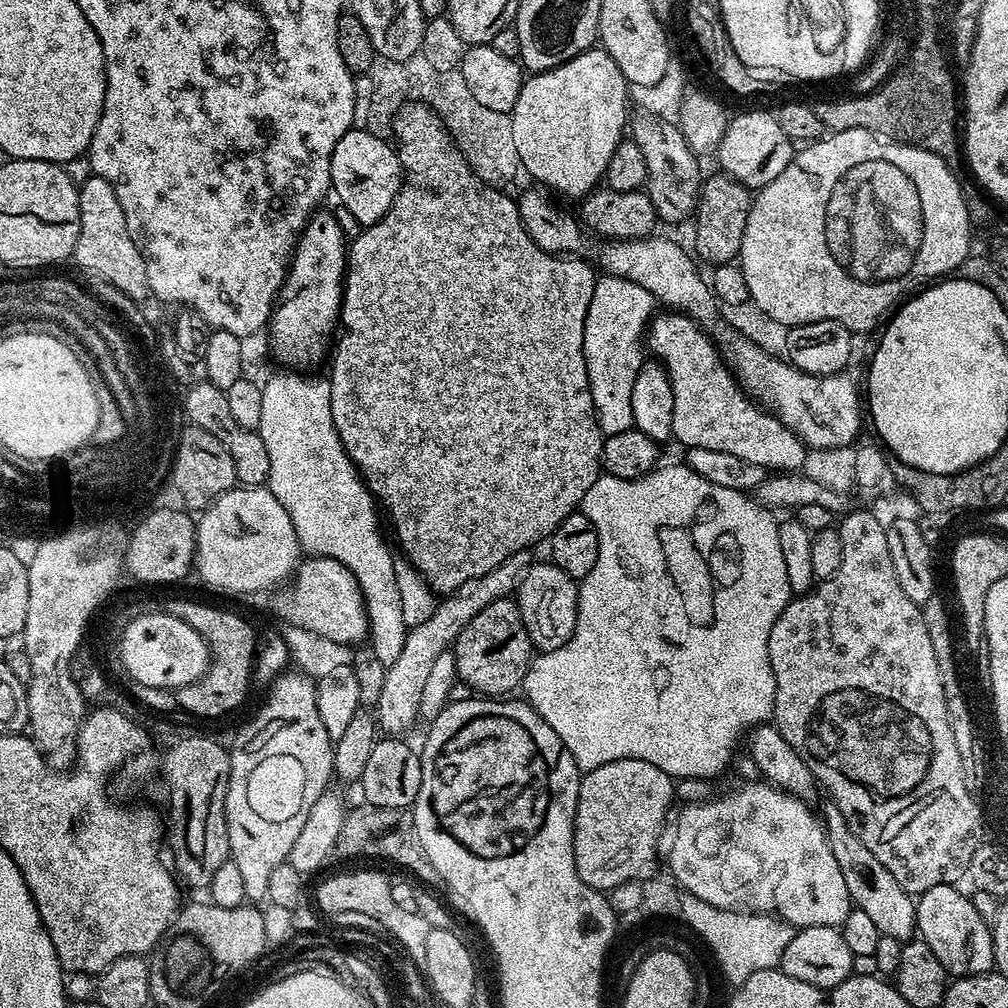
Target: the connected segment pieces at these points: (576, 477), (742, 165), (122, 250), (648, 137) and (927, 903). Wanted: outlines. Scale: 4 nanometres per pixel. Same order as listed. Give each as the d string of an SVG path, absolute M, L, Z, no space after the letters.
M501 190L501 191L500 191L500 193L499 193L499 194L498 194L498 195L497 195L497 196L404 196L404 195L403 195L403 194L401 194L401 193L398 193L398 195L396 195L396 196L395 196L395 198L394 198L394 202L393 202L393 203L392 203L392 204L391 204L391 206L390 206L390 210L389 210L389 211L388 211L388 212L387 212L387 214L386 214L386 215L384 215L384 216L383 216L383 217L382 217L382 218L381 218L381 219L380 219L380 221L379 221L379 222L377 222L377 224L369 224L369 225L367 225L367 227L365 227L365 228L364 228L364 229L363 229L363 232L364 232L364 236L360 236L360 237L358 237L358 238L357 238L357 240L356 240L356 241L354 241L354 242L353 242L353 241L351 241L351 244L350 244L350 247L349 247L349 249L348 249L348 262L347 262L347 265L346 265L346 271L345 271L345 274L344 274L344 301L343 301L343 302L341 302L341 303L340 303L340 319L339 319L339 321L338 321L338 328L339 328L339 332L338 332L338 339L337 339L337 340L336 340L336 341L335 341L335 344L334 344L334 347L333 347L333 348L332 348L332 349L331 349L331 352L330 352L330 360L331 360L331 356L332 356L332 373L330 373L330 374L329 374L329 373L327 373L327 376L326 376L326 379L327 379L327 382L328 382L328 385L329 385L329 386L330 386L330 410L331 410L331 411L332 411L332 417L333 417L333 418L334 418L334 426L335 426L335 427L336 427L336 429L337 429L337 430L338 430L338 438L339 438L339 439L340 439L340 441L341 441L341 442L342 442L342 446L343 446L343 447L344 447L344 449L345 449L345 450L346 450L346 454L347 454L347 455L348 455L348 456L349 456L349 457L350 457L350 459L352 459L352 461L353 461L353 462L354 462L354 466L355 466L355 467L356 467L356 468L357 468L357 470L358 470L358 471L359 471L359 472L360 472L360 477L361 477L361 478L363 478L363 480L364 480L364 484L365 484L365 485L366 485L366 486L367 486L367 488L369 488L369 489L370 489L370 490L371 490L371 491L372 491L372 495L373 495L373 497L374 497L374 499L375 499L375 501L376 501L376 503L377 503L377 505L379 505L379 507L380 507L380 508L381 508L381 509L383 509L383 511L384 511L384 508L385 508L385 510L386 510L386 511L388 511L388 520L389 520L389 522L390 522L390 523L392 523L392 528L393 528L393 530L394 530L394 531L396 531L396 540L397 540L397 542L398 542L398 543L400 543L400 548L401 548L401 550L402 550L402 551L404 551L404 554L402 554L402 556L403 556L403 559L404 559L404 560L405 560L405 561L408 561L408 562L409 562L409 563L411 563L411 564L412 564L412 565L413 565L413 567L415 567L415 568L416 568L416 569L417 569L417 571L418 571L418 572L419 572L419 573L420 573L420 576L421 576L421 578L423 578L423 580L424 580L424 581L425 581L425 583L427 583L427 584L428 584L428 587L430 587L430 588L431 588L431 589L432 589L432 591L433 591L433 592L434 592L434 593L436 593L436 594L451 594L451 593L454 593L454 592L456 592L456 591L458 591L458 590L459 590L459 589L460 589L460 587L461 587L461 586L463 586L463 584L465 584L465 583L466 583L466 581L468 581L468 580L473 580L473 579L474 579L474 578L482 578L482 574L490 574L490 570L494 570L494 566L498 566L498 565L499 565L499 564L501 564L501 563L502 563L502 562L506 562L506 558L510 558L510 554L514 554L514 553L515 553L515 552L522 552L522 551L525 551L525 550L528 550L528 549L531 549L531 548L532 548L532 547L533 547L533 546L532 546L532 545L531 545L531 544L536 544L536 543L538 543L538 542L539 542L539 540L544 540L544 541L547 541L547 540L548 540L548 539L549 539L549 537L551 537L551 535L552 535L552 532L553 532L553 530L554 530L554 529L556 529L556 528L557 528L557 527L558 527L558 526L559 526L559 524L560 524L560 523L562 523L562 522L563 522L563 521L564 521L564 519L565 519L565 518L567 518L567 516L569 516L569 515L570 515L570 514L571 514L571 513L572 513L572 512L574 512L574 511L577 511L577 509L579 509L579 506L580 506L580 503L581 503L581 502L582 502L582 498L583 498L583 497L584 497L584 495L585 495L585 494L586 494L586 490L590 490L590 486L594 486L594 482L595 482L595 481L596 481L596 480L597 480L597 478L598 478L598 477L600 477L600 476L601 476L601 475L602 475L602 457L603 457L603 455L604 455L604 441L605 441L605 439L606 439L606 437L605 437L605 435L604 435L604 433L603 433L603 432L601 432L601 430L600 430L600 424L599 424L599 423L598 423L598 422L597 422L597 421L596 421L596 407L595 407L595 406L594 406L594 398L593 398L593 397L592 397L592 395L591 395L591 394L590 394L590 378L589 378L589 377L588 377L588 371L587 371L587 370L586 370L586 358L585 358L585 357L584 357L584 327L585 327L585 326L586 326L586 314L587 314L587 313L588 313L588 311L589 311L589 310L590 310L590 298L594 298L594 286L595 286L595 285L596 285L596 281L597 281L597 279L598 279L598 272L597 272L597 269L596 269L596 268L595 268L595 267L593 267L593 265L592 265L592 264L591 264L591 263L589 263L589 264L590 264L590 265L588 265L588 264L587 264L587 262L586 262L586 261L584 261L584 260L580 260L580 259L584 259L584 258L581 258L581 257L580 257L580 256L579 256L579 255L576 255L576 254L572 254L572 255L568 255L568 254L553 254L553 253L550 253L550 252L547 252L547 251L546 251L546 250L542 250L542 249L541 249L541 248L540 248L540 247L538 247L538 245L536 245L536 243L535 243L535 242L534 242L534 238L530 238L530 234L529 234L529 233L528 233L528 231L527 231L527 230L526 230L526 226L525 226L525 225L524 225L524 223L523 223L523 222L522 222L522 218L521 218L521 217L520 217L520 206L519 206L519 203L517 203L517 201L516 201L516 200L515 200L515 199L513 199L513 197L512 197L512 200L511 200L511 198L510 198L510 197L508 197L508 192L507 192L507 191L504 191L504 190Z
M771 111L733 115L728 121L726 134L722 134L720 148L714 154L715 159L720 159L719 171L725 176L733 176L750 190L759 190L774 182L774 178L786 170L793 155L794 141L782 134L782 126L778 126Z
M93 174L88 181L79 185L78 191L80 229L74 253L75 266L88 275L97 275L98 278L110 282L131 300L144 302L144 299L149 299L146 262L142 262L142 254L138 254L138 246L134 246L126 230L126 218L122 214L121 204L118 203L118 194L114 194L114 186L110 186L106 178Z
M644 119L646 120L631 121L630 136L638 143L646 157L648 180L644 187L645 191L654 203L657 217L663 223L680 222L695 211L702 183L701 161L696 153L690 150L685 136L671 119Z
M943 884L919 893L916 900L916 930L919 939L928 943L930 950L934 950L934 958L938 958L938 962L942 962L942 966L953 977L981 976L984 972L993 971L996 962L992 949L992 929L989 921L984 920L978 910L974 910L971 899L963 896L960 890L959 887Z

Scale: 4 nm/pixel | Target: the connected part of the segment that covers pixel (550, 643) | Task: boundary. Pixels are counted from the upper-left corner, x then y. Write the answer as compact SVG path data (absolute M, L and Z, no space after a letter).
M533 563L516 587L514 599L522 614L526 634L530 634L533 649L549 652L565 644L572 637L578 610L578 584L571 580L557 564Z

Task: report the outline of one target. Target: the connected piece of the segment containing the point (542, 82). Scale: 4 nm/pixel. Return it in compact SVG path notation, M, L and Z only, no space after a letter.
M593 46L588 51L578 54L574 58L570 58L570 62L566 62L557 68L551 68L545 72L537 72L529 75L524 81L522 90L518 94L518 102L514 102L511 110L512 129L514 130L514 150L518 150L518 164L522 166L530 175L533 176L537 185L543 186L549 193L557 194L561 192L570 199L579 201L588 195L604 180L604 172L610 166L610 157L614 154L614 150L625 139L626 129L630 124L630 115L628 116L628 104L630 105L630 85L628 79L622 74L622 70L618 70L614 58L610 58L610 54L605 52L599 46Z

